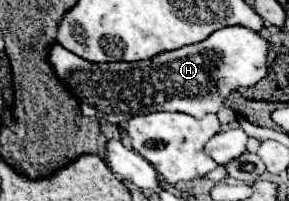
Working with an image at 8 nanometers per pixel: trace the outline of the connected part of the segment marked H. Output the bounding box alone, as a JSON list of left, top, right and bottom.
[48,27,268,125]

